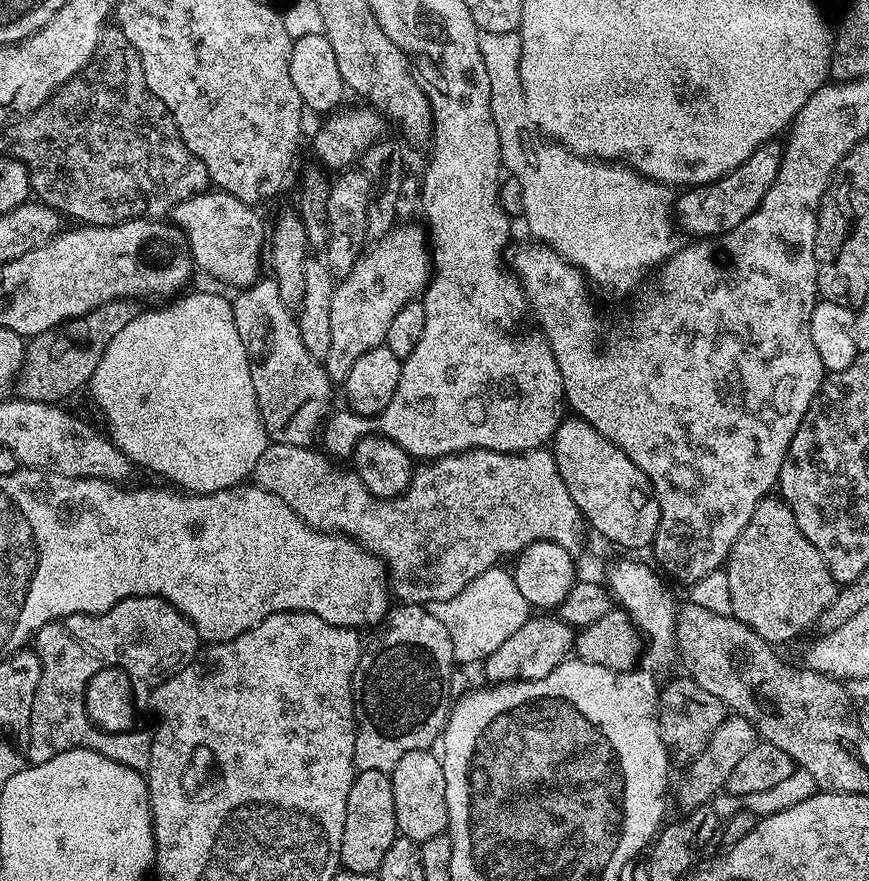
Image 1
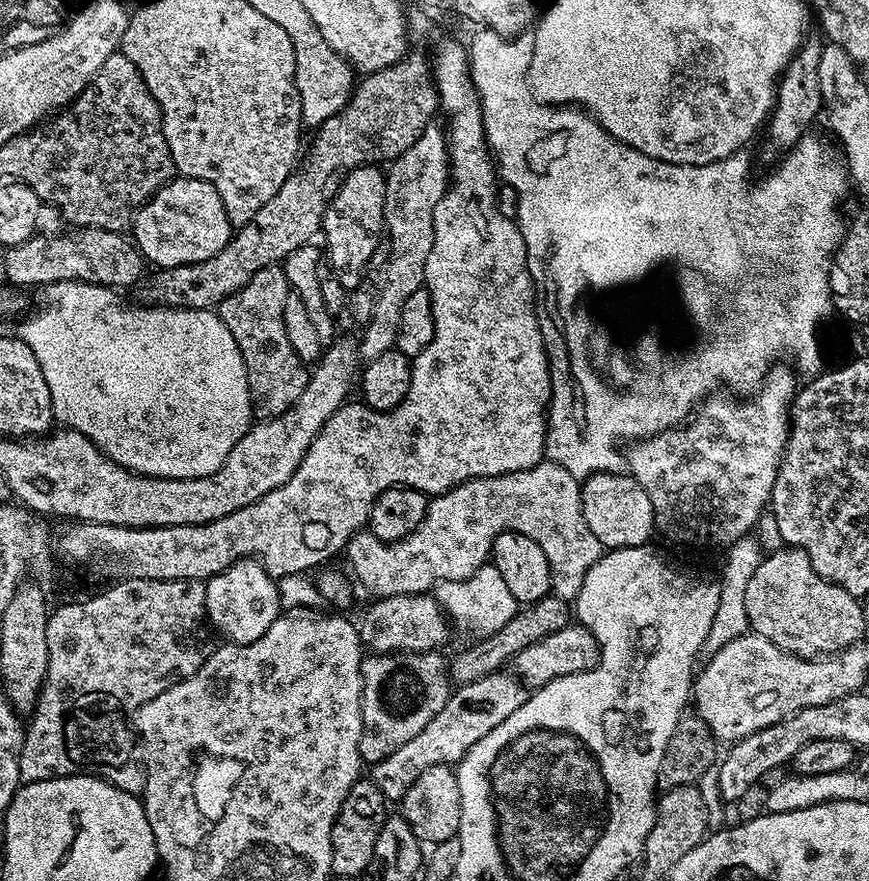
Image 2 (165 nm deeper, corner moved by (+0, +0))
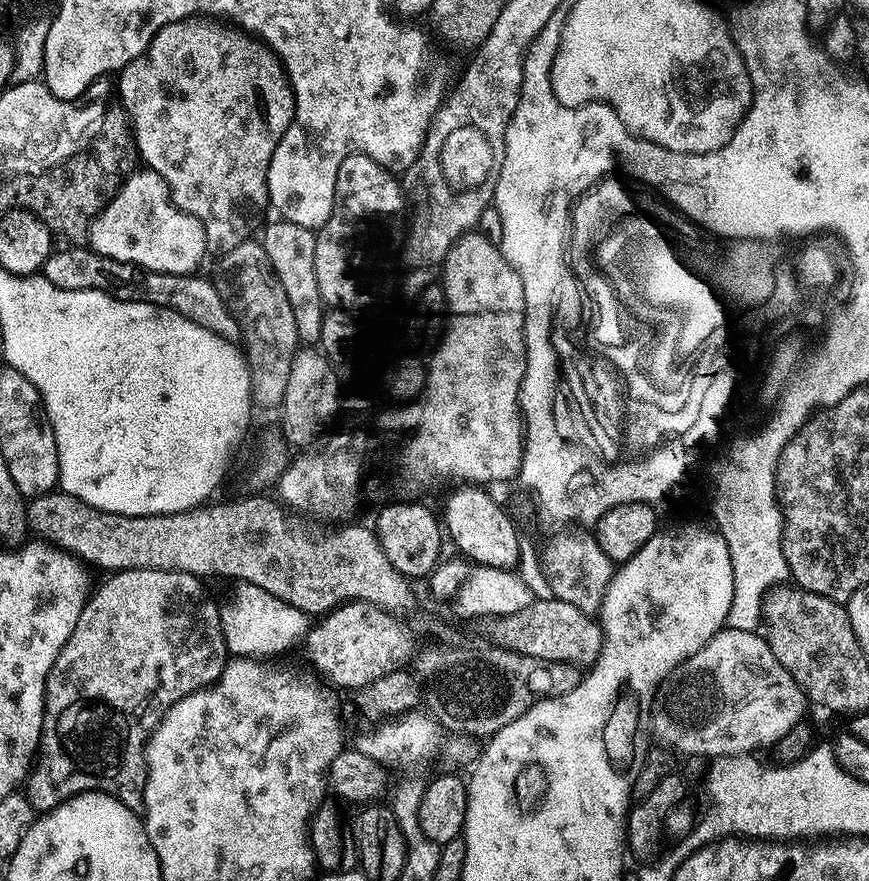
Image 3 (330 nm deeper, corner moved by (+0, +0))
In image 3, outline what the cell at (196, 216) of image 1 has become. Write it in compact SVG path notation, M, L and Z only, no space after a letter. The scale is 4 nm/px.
M137 170L125 179L116 196L93 220L87 243L106 258L166 274L195 273L208 252L202 222L180 207L168 184L151 170Z

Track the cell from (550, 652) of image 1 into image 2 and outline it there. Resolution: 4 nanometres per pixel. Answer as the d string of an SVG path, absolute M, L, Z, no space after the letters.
M507 671L492 672L488 676L478 678L469 684L461 684L449 695L448 701L426 722L419 734L414 734L406 746L398 746L394 754L388 754L377 764L371 765L370 778L378 790L382 790L385 801L403 801L406 790L414 786L418 774L422 770L430 770L430 766L447 764L455 766L460 759L478 742L478 738L486 738L494 726L502 726L518 706L522 706L530 695L529 689L521 684L515 675Z

